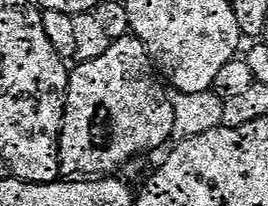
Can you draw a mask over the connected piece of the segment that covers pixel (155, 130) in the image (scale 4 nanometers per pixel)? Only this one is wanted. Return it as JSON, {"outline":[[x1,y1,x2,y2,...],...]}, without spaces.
{"outline":[[117,38,102,56,71,67,68,101,64,103,64,127,60,129,60,165,69,175,108,176,143,150,156,150,173,137,174,108,169,91,141,38]]}

